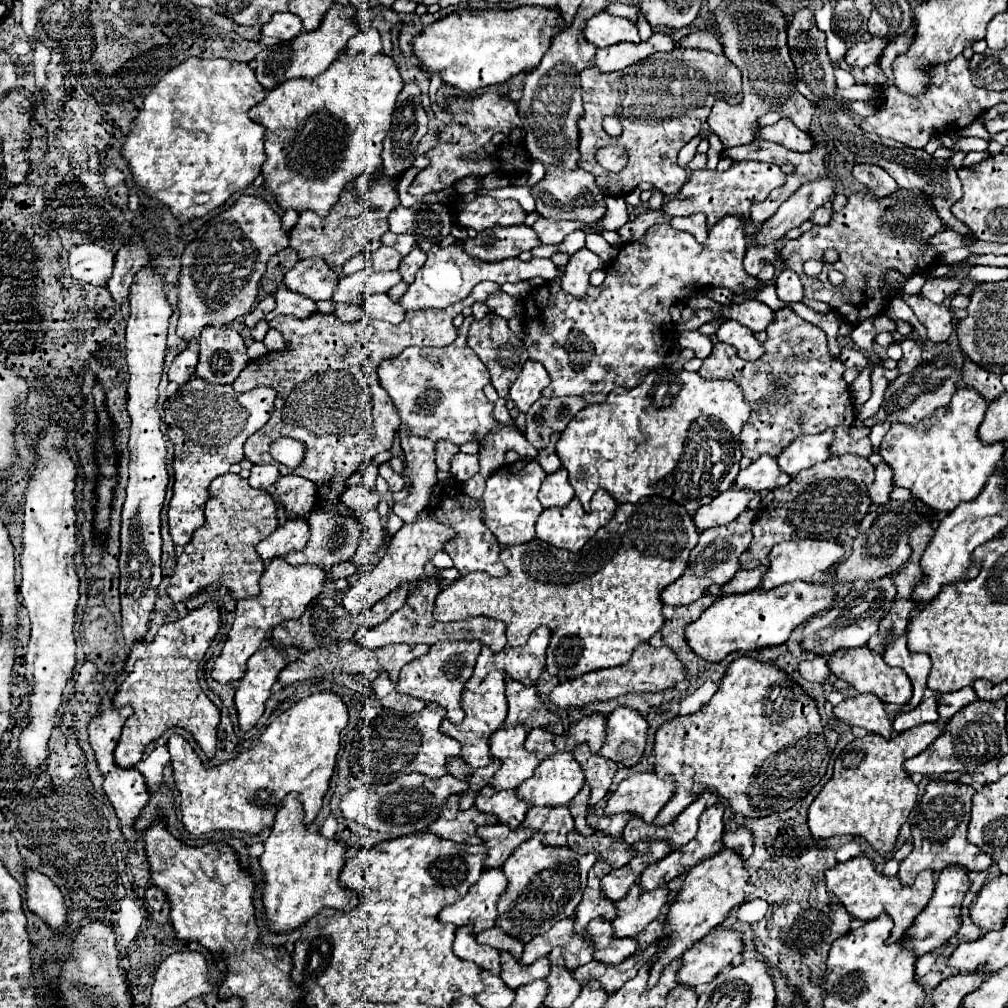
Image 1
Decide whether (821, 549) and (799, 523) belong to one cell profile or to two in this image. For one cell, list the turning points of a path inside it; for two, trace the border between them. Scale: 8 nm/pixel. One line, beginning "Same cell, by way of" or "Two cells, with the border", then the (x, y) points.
Two cells, with the border (767, 564), (771, 550), (777, 544), (780, 544), (784, 541), (789, 541), (797, 538), (816, 537), (823, 540), (837, 539), (841, 541)

